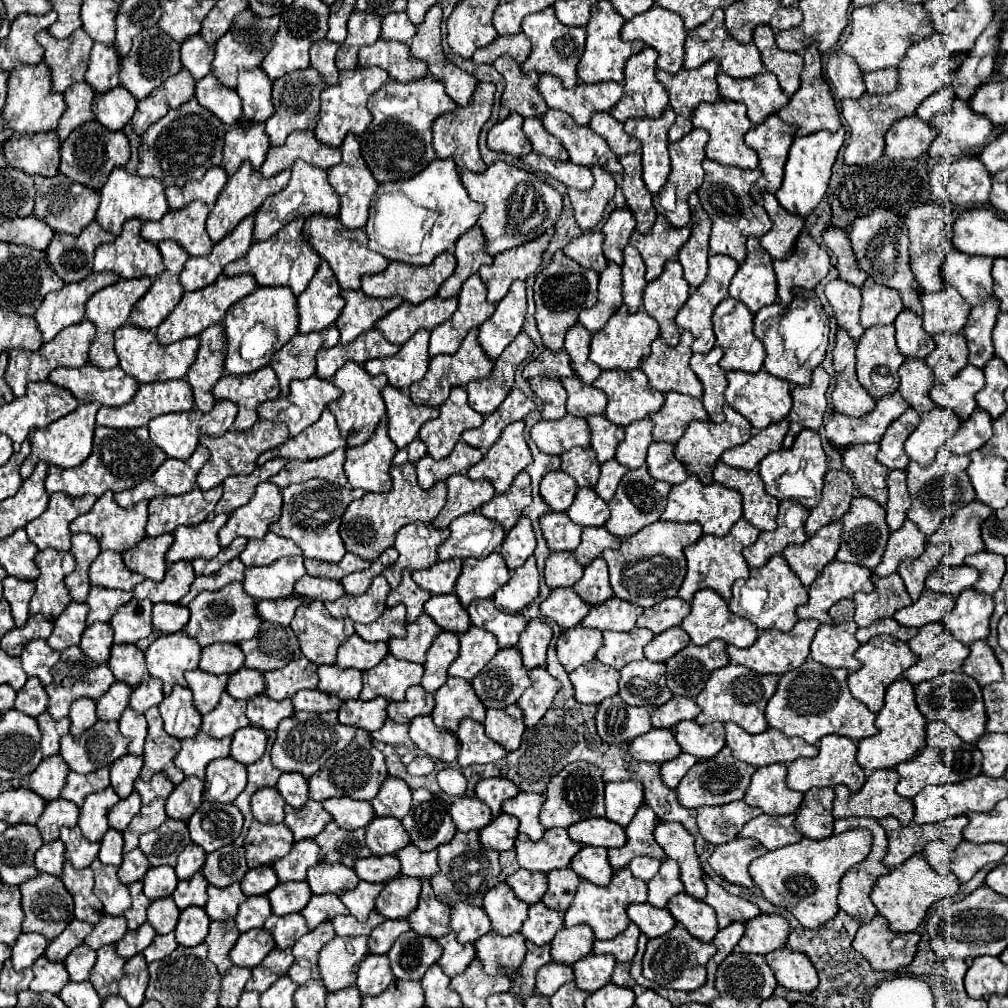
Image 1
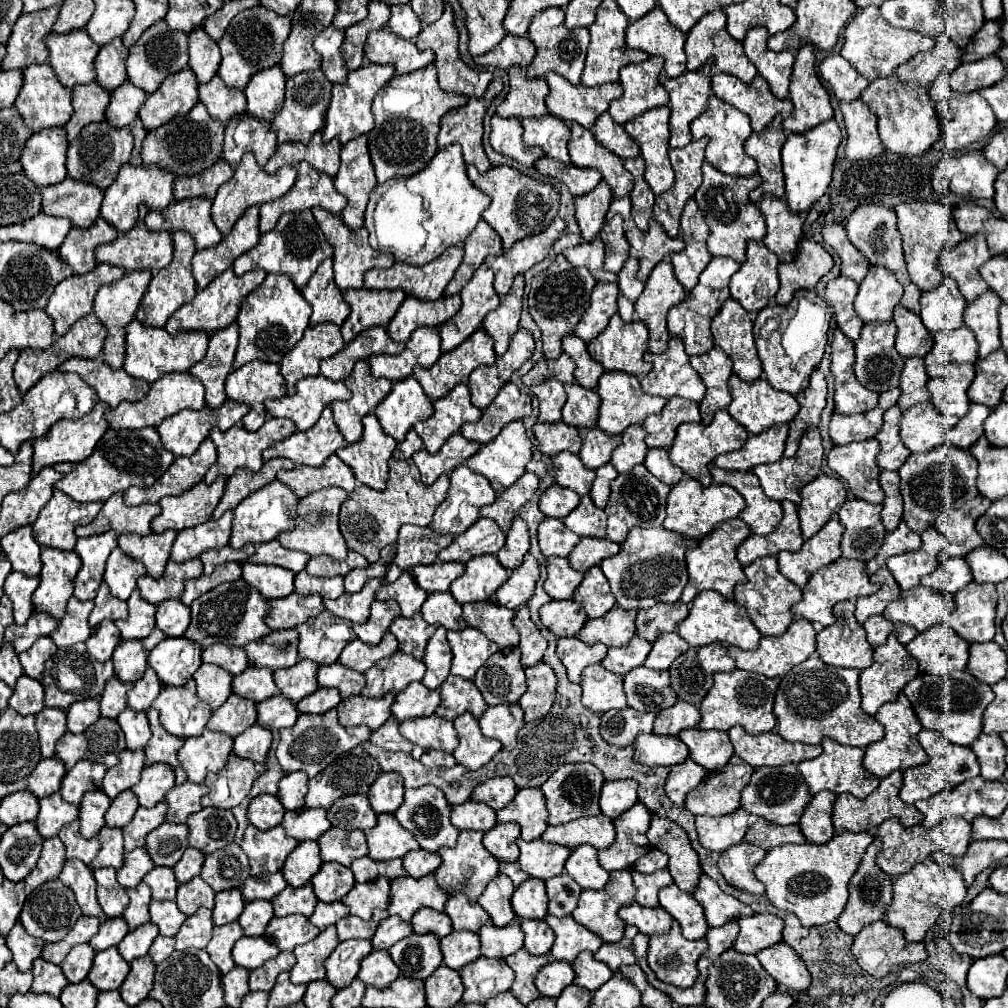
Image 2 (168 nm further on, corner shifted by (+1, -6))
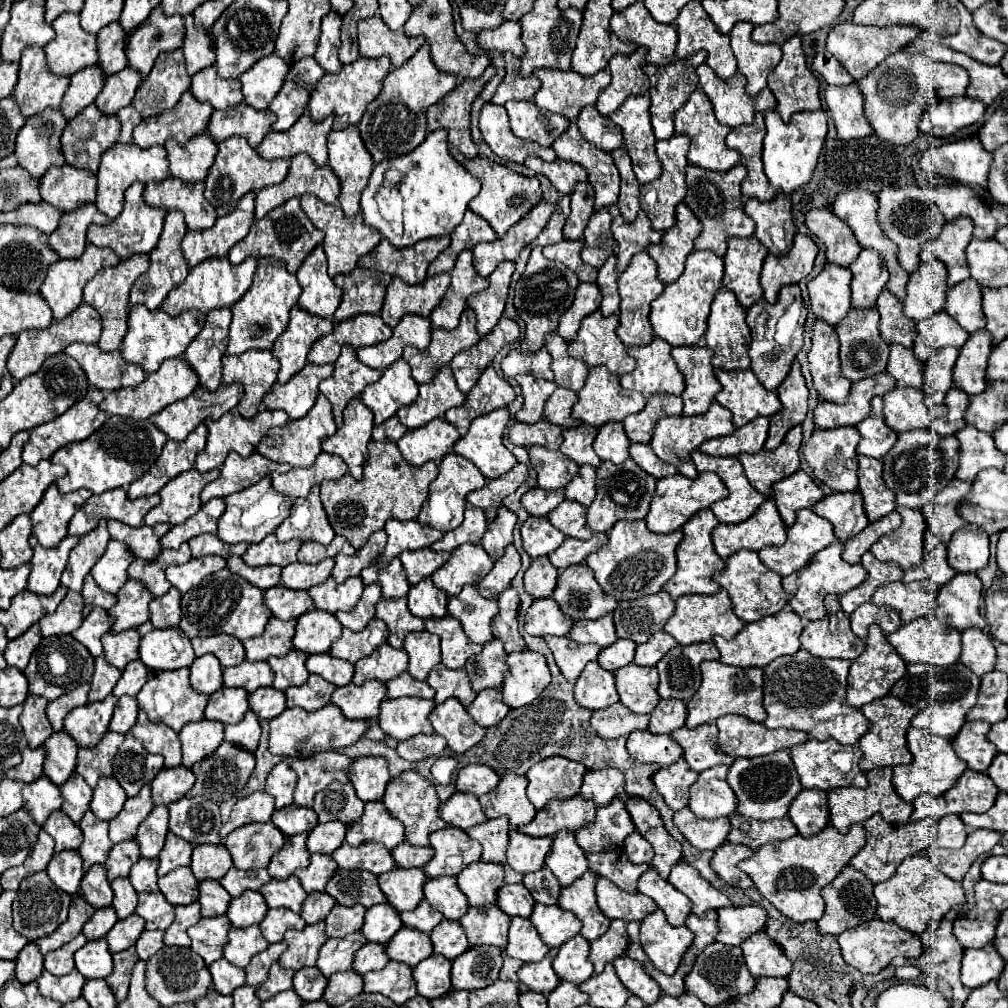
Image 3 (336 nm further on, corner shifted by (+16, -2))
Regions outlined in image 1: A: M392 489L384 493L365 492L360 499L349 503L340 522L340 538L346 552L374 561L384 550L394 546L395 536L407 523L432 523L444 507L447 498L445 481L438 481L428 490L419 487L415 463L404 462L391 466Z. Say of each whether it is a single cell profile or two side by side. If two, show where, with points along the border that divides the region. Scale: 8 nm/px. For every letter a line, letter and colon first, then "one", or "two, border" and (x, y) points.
A: one

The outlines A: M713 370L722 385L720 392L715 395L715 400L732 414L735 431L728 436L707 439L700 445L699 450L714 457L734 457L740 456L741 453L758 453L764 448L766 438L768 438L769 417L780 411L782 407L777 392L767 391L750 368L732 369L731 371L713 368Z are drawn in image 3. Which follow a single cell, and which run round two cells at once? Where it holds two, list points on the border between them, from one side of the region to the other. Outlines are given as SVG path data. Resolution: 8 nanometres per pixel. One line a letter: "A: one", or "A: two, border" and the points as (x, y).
A: two, border (768, 418), (765, 415), (756, 416), (742, 426), (735, 428)

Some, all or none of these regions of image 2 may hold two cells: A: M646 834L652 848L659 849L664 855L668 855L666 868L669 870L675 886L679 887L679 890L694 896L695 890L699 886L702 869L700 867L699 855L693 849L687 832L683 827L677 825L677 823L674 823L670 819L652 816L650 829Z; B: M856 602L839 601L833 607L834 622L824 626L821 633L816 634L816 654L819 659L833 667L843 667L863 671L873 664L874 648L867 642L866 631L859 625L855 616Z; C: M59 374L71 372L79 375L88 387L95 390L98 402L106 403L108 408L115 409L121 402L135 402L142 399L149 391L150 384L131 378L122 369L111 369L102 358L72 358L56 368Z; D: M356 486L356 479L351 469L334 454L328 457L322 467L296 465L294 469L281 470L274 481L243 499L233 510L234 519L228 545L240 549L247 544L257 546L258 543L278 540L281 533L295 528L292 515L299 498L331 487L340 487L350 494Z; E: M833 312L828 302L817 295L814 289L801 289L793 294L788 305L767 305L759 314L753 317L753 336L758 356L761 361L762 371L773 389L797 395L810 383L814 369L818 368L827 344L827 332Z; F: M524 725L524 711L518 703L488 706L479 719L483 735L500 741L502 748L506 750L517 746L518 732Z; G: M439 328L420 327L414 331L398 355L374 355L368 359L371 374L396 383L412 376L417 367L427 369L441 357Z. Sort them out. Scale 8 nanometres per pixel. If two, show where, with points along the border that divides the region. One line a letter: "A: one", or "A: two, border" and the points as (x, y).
A: one
B: one
C: one
D: two, border (276, 478), (288, 486), (300, 497)
E: one
F: one
G: one

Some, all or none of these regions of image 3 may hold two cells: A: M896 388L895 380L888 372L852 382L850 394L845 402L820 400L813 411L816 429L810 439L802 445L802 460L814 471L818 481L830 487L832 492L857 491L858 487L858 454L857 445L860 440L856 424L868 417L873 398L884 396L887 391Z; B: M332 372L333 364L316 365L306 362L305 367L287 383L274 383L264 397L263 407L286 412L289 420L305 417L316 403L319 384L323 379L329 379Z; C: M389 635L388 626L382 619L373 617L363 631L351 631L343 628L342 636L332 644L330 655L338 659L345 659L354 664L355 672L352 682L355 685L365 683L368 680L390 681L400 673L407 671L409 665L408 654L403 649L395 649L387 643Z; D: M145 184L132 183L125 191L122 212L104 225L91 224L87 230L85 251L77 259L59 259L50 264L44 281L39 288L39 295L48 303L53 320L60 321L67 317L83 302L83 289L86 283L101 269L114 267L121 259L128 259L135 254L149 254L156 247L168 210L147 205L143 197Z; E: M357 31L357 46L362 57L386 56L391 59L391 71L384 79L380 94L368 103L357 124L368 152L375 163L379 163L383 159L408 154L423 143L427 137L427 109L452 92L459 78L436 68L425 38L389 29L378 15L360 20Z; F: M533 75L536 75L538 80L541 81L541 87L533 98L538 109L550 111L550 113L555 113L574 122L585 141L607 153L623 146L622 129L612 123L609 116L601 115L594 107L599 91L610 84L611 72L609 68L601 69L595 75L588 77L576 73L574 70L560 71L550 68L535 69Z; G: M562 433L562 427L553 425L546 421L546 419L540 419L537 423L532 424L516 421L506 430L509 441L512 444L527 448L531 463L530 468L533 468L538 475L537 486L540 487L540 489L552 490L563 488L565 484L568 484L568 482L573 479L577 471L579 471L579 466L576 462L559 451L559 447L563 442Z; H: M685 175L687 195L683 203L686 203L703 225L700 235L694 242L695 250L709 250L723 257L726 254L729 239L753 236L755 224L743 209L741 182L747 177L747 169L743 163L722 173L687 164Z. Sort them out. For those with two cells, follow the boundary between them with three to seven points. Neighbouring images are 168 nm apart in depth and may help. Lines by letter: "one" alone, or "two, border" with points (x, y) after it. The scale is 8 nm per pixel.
A: two, border (854, 426), (844, 424), (826, 429), (816, 428)
B: one
C: two, border (386, 642), (380, 644), (371, 653), (360, 658), (354, 664)
D: two, border (87, 243), (91, 242), (97, 246), (108, 247), (120, 260)
E: two, border (424, 41), (400, 66), (391, 68)
F: two, border (593, 105), (588, 104), (584, 106), (579, 111), (574, 122)
G: two, border (527, 448), (532, 444), (539, 444), (548, 449), (558, 450)
H: one

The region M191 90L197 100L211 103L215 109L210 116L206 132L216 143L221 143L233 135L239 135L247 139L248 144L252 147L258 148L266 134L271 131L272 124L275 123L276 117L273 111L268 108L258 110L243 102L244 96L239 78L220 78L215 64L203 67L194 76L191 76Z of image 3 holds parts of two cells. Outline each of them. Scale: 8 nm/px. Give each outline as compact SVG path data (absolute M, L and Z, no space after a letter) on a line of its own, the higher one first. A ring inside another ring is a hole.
M215 64L191 76L191 90L197 100L211 103L215 110L234 107L244 99L239 78L220 78Z
M241 102L234 107L212 112L206 132L216 143L239 135L247 139L252 147L258 148L266 134L271 131L275 119L275 114L268 108L258 110L246 102Z

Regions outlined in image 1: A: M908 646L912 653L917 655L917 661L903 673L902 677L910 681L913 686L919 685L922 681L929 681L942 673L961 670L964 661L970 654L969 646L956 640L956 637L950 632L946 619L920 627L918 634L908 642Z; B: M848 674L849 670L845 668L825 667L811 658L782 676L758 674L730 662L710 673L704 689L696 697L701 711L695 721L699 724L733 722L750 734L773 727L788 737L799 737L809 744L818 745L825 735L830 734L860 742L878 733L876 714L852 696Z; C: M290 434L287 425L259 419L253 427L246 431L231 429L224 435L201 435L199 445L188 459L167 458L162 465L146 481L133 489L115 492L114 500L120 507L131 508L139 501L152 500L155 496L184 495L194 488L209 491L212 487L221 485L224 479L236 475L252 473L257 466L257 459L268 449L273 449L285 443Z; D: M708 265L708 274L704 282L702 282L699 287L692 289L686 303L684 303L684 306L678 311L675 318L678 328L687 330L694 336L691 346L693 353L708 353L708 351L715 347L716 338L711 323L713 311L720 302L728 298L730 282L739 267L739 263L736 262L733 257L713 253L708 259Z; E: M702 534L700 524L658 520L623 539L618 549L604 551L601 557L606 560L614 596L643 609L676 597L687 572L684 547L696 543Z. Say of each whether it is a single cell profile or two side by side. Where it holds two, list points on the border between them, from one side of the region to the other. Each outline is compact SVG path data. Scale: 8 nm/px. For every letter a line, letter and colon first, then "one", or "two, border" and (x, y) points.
A: one
B: two, border (780, 676), (764, 710), (764, 716), (769, 726)
C: two, border (199, 444), (202, 444), (208, 450), (209, 458), (196, 475), (197, 487)
D: one
E: one

